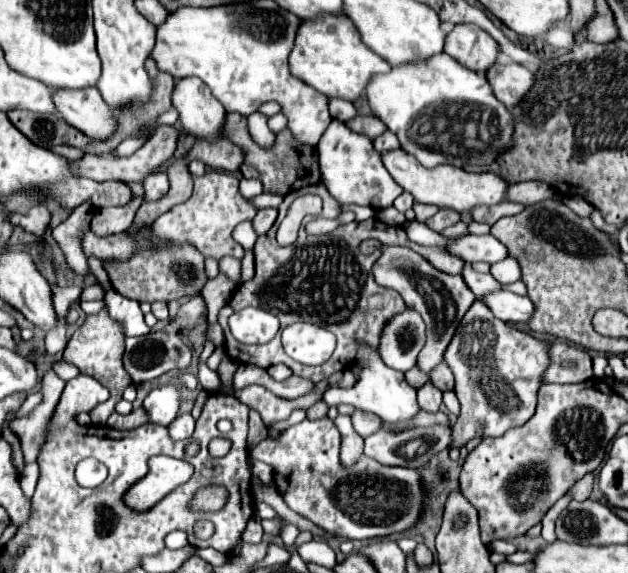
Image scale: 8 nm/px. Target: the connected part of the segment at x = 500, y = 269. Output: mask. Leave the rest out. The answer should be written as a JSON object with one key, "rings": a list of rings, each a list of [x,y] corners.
{"rings":[[[506,258],[498,264],[492,266],[492,276],[500,282],[500,284],[510,284],[510,282],[516,282],[520,280],[520,264],[514,260],[514,258]]]}

